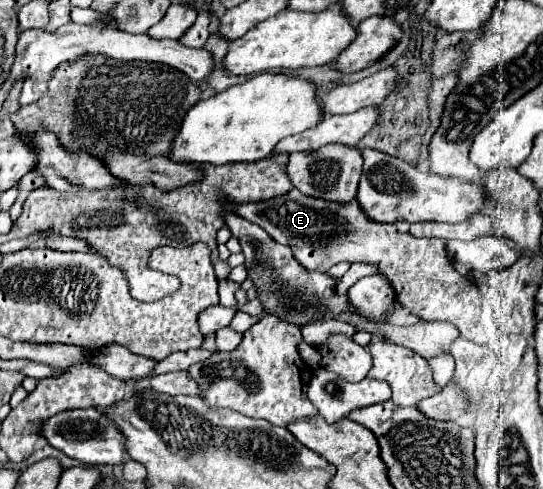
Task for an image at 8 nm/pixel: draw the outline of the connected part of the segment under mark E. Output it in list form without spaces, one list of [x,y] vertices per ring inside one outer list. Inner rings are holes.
[[[298,189],[270,201],[236,207],[236,213],[260,225],[278,243],[288,245],[306,271],[326,273],[340,261],[374,265],[378,267],[378,275],[392,283],[402,307],[428,321],[454,323],[462,337],[474,343],[488,341],[488,317],[482,309],[480,291],[446,259],[442,239],[414,237],[410,233],[400,233],[394,223],[376,223],[366,217],[358,199],[350,203],[332,203],[306,197]],[[338,225],[346,225],[346,231],[338,231]]]

